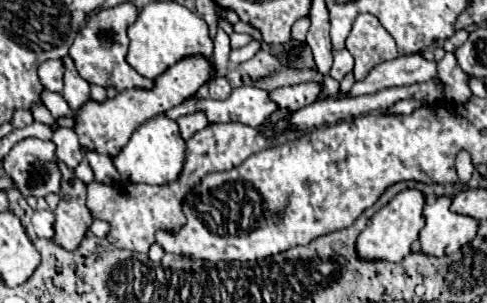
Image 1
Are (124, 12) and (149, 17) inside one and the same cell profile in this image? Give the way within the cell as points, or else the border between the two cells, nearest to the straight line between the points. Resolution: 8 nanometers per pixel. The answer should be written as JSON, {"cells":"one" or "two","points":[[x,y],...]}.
{"cells":"two","points":[[140,10],[137,20],[134,20],[134,23],[130,24],[128,28],[130,45],[126,60],[139,75],[154,80]]}

